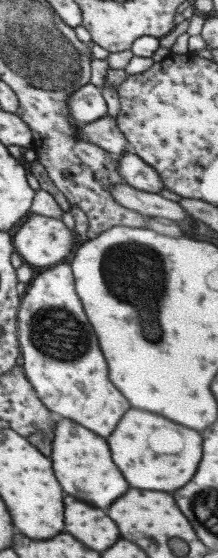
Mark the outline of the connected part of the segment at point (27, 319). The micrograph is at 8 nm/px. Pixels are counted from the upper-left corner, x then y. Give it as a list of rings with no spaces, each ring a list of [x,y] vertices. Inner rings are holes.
[[[59,263],[43,269],[25,288],[16,313],[16,338],[27,381],[53,415],[71,419],[95,435],[107,437],[129,403],[107,379],[107,365],[75,293],[71,268]]]

